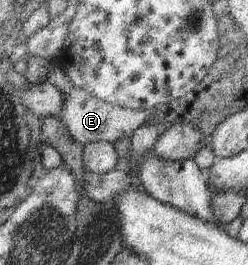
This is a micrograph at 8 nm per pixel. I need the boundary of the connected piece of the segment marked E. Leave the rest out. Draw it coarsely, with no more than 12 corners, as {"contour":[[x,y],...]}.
{"contour":[[59,63],[47,82],[67,97],[60,117],[82,146],[114,144],[156,108],[123,109],[77,89]]}

